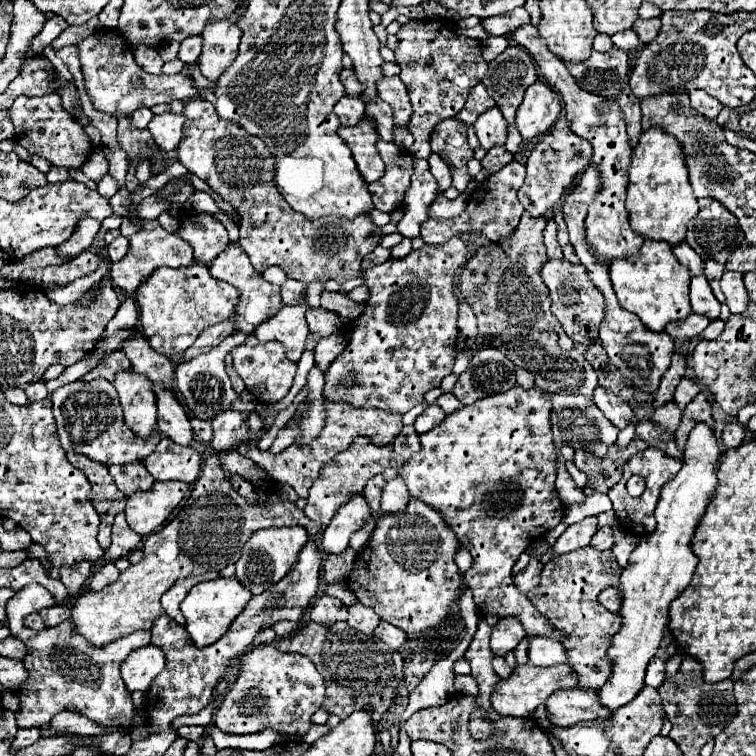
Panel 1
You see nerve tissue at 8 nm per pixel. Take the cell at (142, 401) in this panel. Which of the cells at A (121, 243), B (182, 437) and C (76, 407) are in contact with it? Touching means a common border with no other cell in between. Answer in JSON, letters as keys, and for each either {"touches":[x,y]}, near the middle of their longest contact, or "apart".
{"A":"apart","B":{"touches":[156,407]},"C":{"touches":[123,416]}}

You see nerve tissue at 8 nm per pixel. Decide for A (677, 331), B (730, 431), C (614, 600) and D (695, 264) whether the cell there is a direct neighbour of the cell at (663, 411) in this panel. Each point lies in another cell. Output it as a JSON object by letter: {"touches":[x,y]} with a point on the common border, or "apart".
{"A":"apart","B":"apart","C":"apart","D":"apart"}

